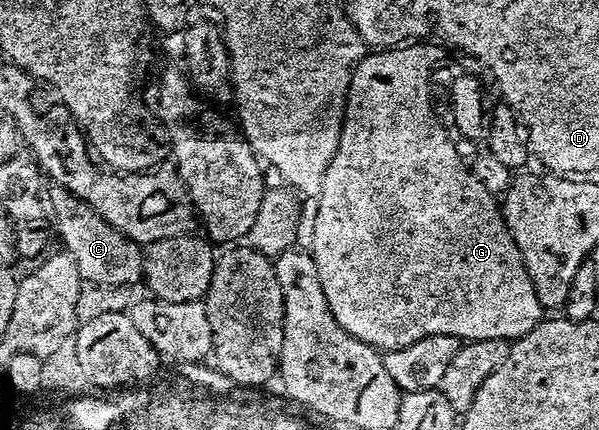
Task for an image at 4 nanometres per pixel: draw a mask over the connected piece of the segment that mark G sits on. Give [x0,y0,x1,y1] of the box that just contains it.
[309,42,545,352]

